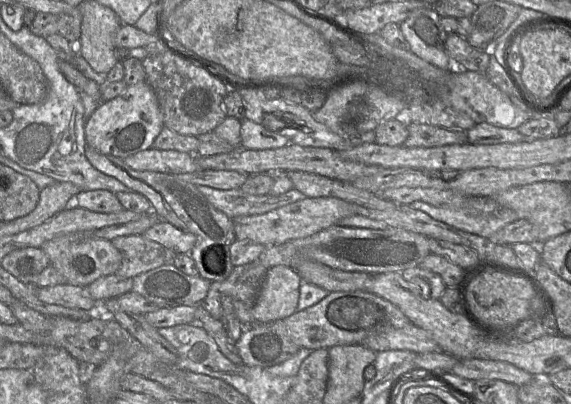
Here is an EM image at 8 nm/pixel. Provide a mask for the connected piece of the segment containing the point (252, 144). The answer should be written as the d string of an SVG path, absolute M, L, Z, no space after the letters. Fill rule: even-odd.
M248 119L241 121L241 147L251 150L275 149L290 144L287 137Z

